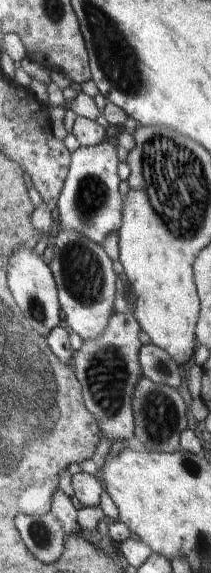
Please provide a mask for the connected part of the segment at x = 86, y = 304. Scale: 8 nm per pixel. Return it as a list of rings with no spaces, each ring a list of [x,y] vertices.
[[[60,229],[60,232],[54,238],[52,250],[54,251],[54,258],[52,258],[49,268],[57,285],[59,306],[64,312],[66,323],[84,341],[96,339],[104,333],[110,316],[115,312],[115,293],[120,287],[118,278],[113,272],[113,262],[103,250],[102,245],[89,240],[80,232],[69,229]]]

